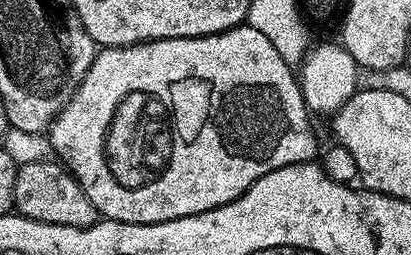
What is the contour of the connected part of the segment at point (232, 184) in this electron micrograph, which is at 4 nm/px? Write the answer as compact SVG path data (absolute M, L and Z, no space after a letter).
M240 25L230 27L227 31L223 31L219 35L206 35L205 37L189 37L188 39L150 39L147 43L134 43L128 47L105 47L96 54L93 65L89 65L89 73L85 73L85 77L81 81L81 85L73 93L73 97L65 105L62 113L54 119L49 128L49 138L51 141L52 152L57 156L58 162L62 163L75 180L81 185L81 189L85 193L85 197L89 197L89 201L93 201L93 205L99 211L103 219L112 219L118 223L164 223L165 221L173 221L181 217L189 217L197 213L205 213L209 209L217 209L226 203L232 203L237 197L241 197L247 192L252 185L261 177L265 177L265 173L281 169L285 165L293 165L294 163L306 163L314 160L315 156L315 131L311 128L311 119L309 109L303 100L303 94L299 88L299 80L296 72L293 70L292 64L285 61L285 57L281 57L281 53L277 53L277 49L273 49L273 45L262 33L257 33L257 29L253 29L249 25Z

